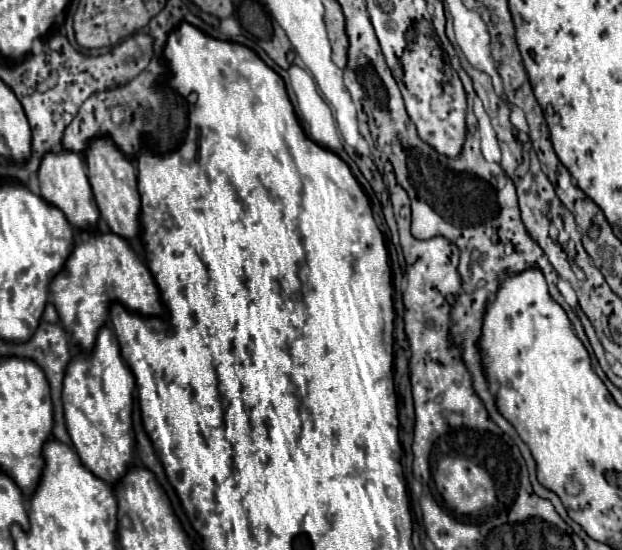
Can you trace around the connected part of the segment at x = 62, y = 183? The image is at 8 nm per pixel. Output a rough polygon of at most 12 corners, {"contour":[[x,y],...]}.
{"contour":[[67,149],[41,159],[41,197],[69,223],[97,227],[83,157]]}

